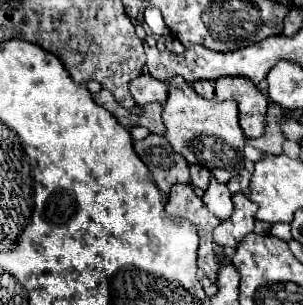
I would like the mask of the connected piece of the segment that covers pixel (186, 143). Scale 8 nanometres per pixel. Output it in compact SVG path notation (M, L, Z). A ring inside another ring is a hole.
M183 77L171 79L169 87L169 99L163 109L167 141L187 159L187 163L205 165L219 183L227 183L231 177L239 175L243 167L243 145L247 137L239 125L237 103L217 99L207 101L199 97Z

